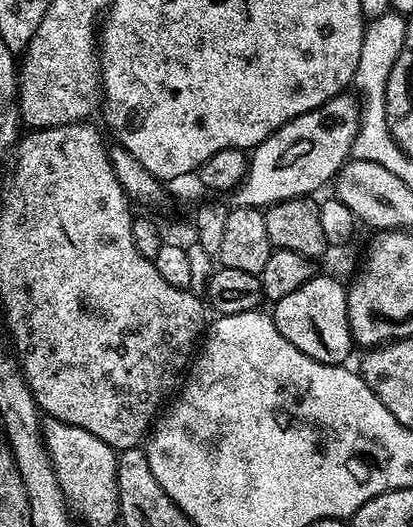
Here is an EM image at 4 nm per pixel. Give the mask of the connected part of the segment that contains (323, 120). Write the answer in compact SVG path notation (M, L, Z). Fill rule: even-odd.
M342 93L335 98L329 99L322 106L301 114L297 118L285 123L275 133L263 140L252 150L249 157L249 168L240 186L234 188L231 198L238 207L259 207L265 208L281 203L283 200L304 198L314 194L321 185L328 183L341 170L344 163L352 154L354 137L360 126L360 106L358 100L349 93Z

